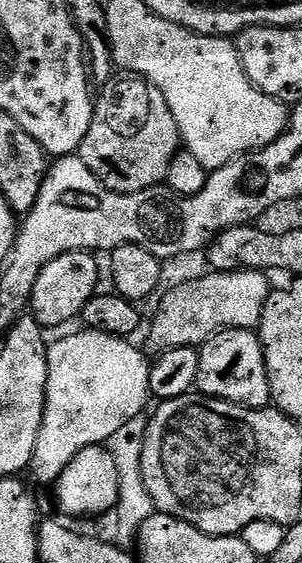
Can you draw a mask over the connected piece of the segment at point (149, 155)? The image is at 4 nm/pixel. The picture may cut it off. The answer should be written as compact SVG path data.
M116 74L99 89L95 97L90 130L86 130L86 138L82 138L78 155L82 162L86 162L86 166L90 166L102 186L122 194L134 194L138 190L163 185L168 179L170 162L181 148L178 122L174 122L174 114L170 114L170 106L166 106L162 90L158 90L142 76Z

